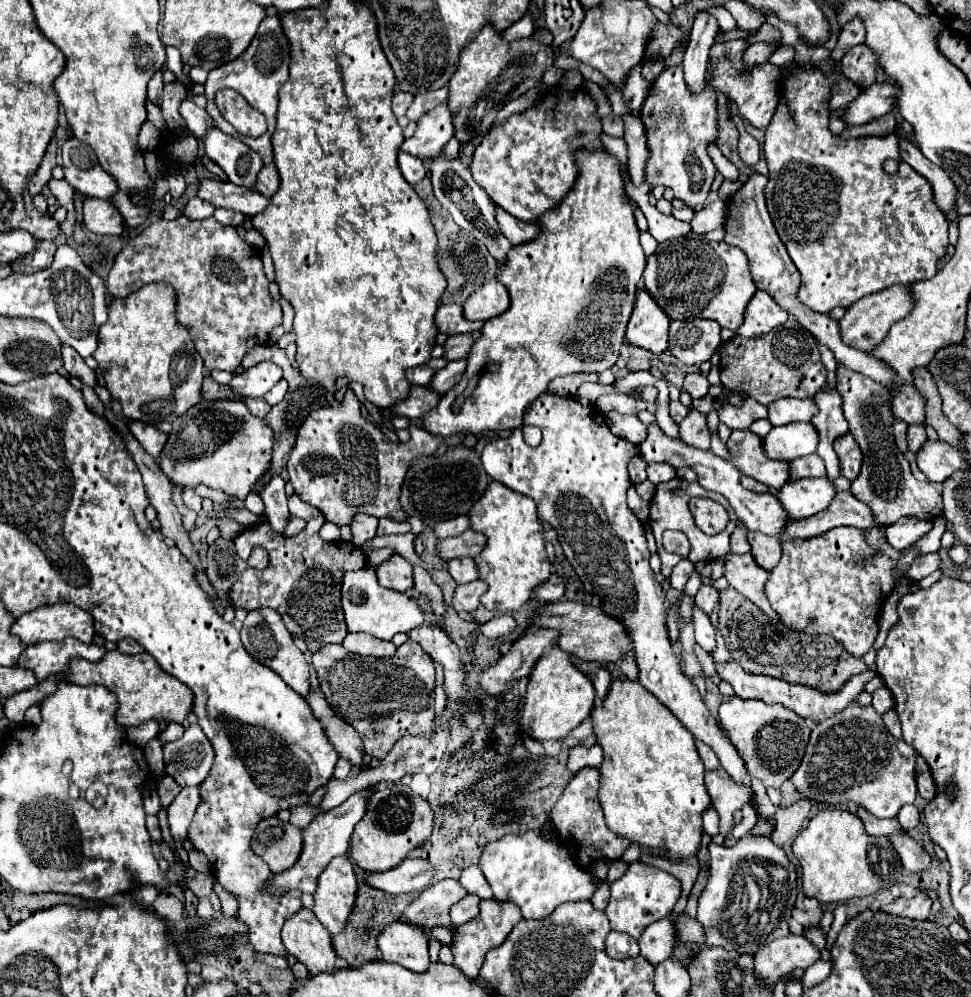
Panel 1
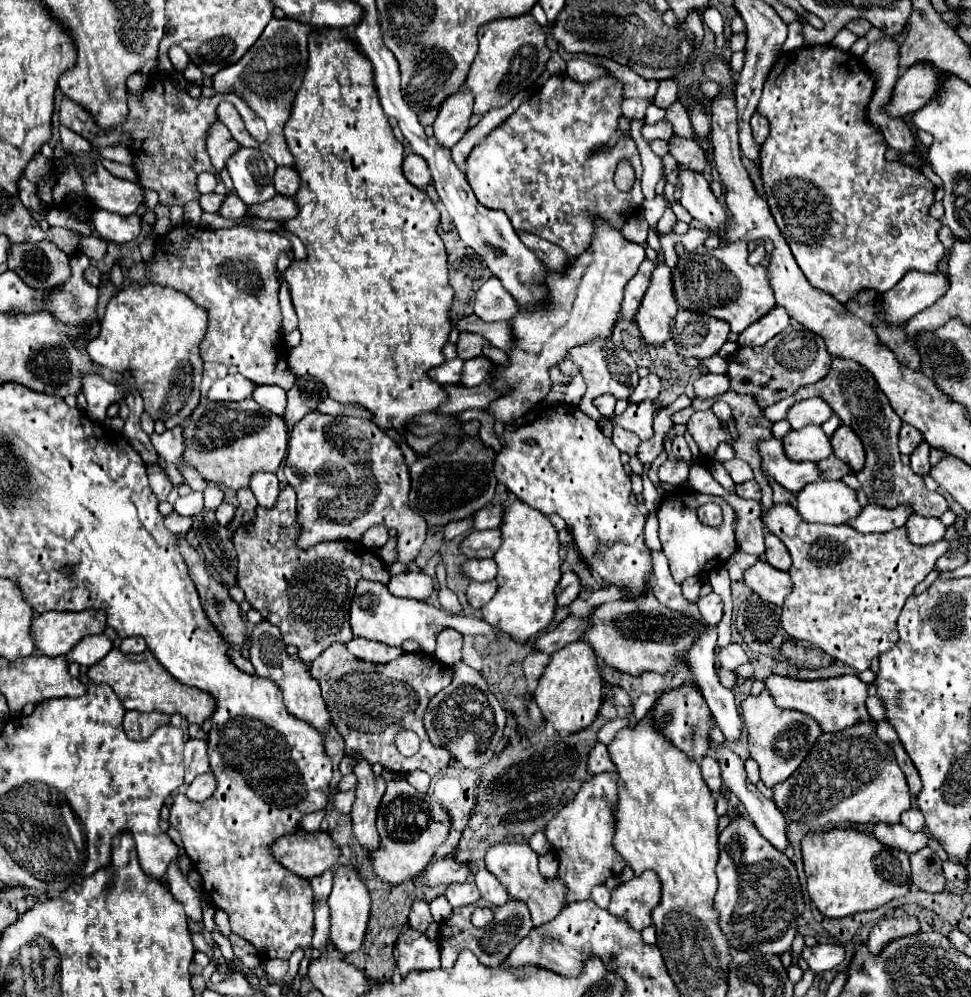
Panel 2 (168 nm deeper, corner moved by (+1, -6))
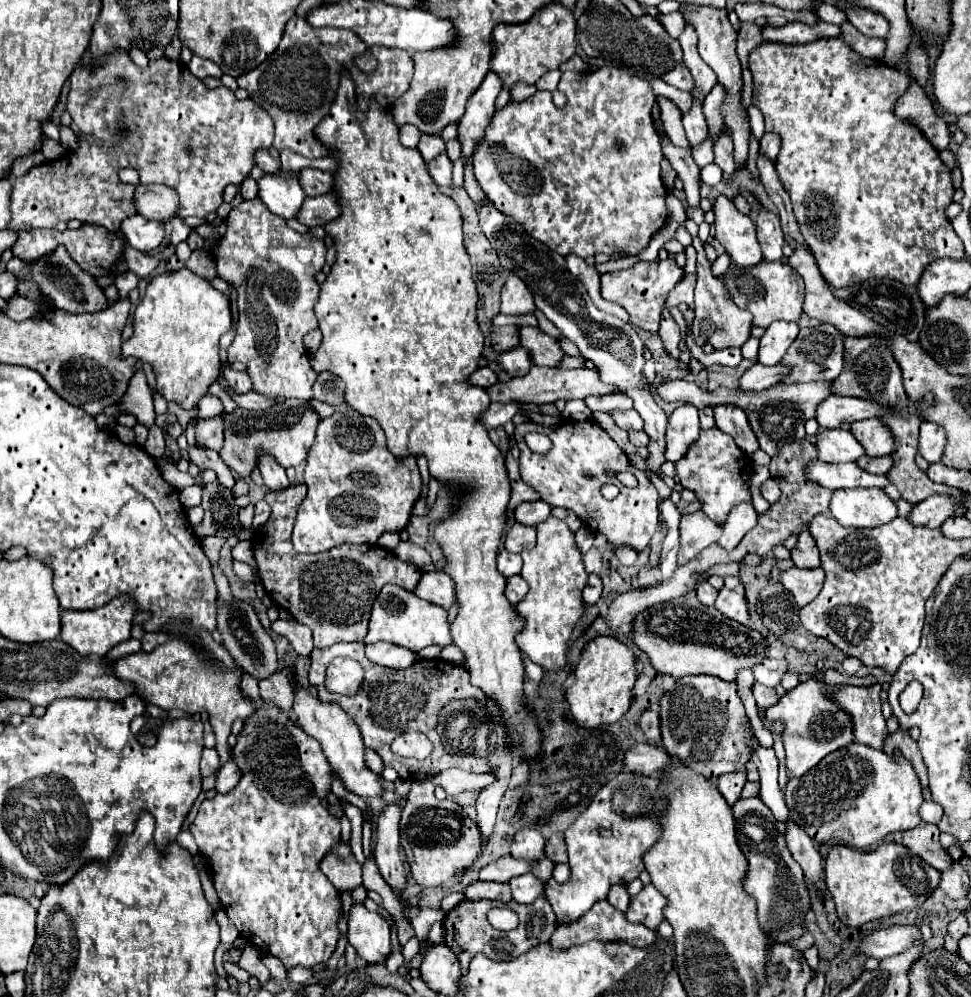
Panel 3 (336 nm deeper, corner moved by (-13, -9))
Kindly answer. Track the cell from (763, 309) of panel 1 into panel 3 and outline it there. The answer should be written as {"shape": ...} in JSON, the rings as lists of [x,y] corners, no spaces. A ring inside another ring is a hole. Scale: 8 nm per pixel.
{"shape":[[[774,322],[766,328],[766,334],[760,338],[760,354],[758,360],[764,366],[774,366],[782,360],[790,344],[798,336],[796,322]]]}

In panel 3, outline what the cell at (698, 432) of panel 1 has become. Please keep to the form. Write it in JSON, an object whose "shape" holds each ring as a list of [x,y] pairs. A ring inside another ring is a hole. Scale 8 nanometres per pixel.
{"shape":[[[720,404],[714,408],[714,418],[716,418],[716,426],[730,434],[736,444],[746,452],[746,454],[752,454],[760,448],[748,420],[746,420],[746,414],[742,412],[742,408],[738,406],[728,406],[728,404]]]}

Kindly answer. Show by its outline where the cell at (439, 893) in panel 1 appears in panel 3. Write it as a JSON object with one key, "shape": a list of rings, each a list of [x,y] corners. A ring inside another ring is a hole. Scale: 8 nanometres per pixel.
{"shape":[[[474,882],[466,888],[464,894],[468,900],[498,900],[504,904],[512,900],[508,882]]]}

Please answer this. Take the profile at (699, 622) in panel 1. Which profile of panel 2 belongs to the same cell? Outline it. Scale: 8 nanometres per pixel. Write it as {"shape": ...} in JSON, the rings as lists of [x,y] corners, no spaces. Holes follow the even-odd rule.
{"shape":[[[730,643],[728,647],[716,647],[714,655],[716,655],[716,661],[720,663],[720,667],[726,667],[726,669],[736,669],[738,665],[748,661],[748,655],[736,643]]]}

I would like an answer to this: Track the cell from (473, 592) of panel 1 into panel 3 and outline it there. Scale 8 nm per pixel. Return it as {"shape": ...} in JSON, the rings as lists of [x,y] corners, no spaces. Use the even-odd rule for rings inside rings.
{"shape":[[[512,576],[508,578],[508,584],[506,584],[506,598],[510,600],[510,604],[518,604],[528,590],[530,588],[526,586],[526,580],[522,580],[522,576]]]}

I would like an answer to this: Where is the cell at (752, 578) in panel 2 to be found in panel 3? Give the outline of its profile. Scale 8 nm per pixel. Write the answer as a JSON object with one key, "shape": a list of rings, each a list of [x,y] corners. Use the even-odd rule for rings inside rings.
{"shape":[[[794,566],[780,574],[780,582],[784,584],[786,590],[790,590],[794,594],[796,604],[802,608],[820,594],[822,584],[824,584],[824,572],[822,572],[822,568],[800,570]]]}

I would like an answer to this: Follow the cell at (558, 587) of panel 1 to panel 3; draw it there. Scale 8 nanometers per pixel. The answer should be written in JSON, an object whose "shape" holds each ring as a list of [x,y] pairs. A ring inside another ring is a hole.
{"shape":[[[590,574],[588,584],[584,588],[584,602],[586,604],[596,604],[600,594],[602,594],[602,580],[596,574]]]}

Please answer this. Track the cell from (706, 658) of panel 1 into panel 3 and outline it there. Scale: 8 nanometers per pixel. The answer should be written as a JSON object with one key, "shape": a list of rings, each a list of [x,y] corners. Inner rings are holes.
{"shape":[[[754,682],[754,698],[756,698],[756,706],[762,710],[762,712],[760,712],[760,718],[762,718],[762,720],[766,720],[764,712],[780,700],[780,696],[776,694],[774,688],[766,688],[766,686],[758,684],[758,682]]]}

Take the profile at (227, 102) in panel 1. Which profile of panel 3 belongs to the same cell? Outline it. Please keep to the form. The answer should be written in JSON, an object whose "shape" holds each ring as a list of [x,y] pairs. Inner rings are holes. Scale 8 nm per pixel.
{"shape":[[[112,52],[110,56],[100,56],[98,62],[90,62],[88,58],[80,60],[76,64],[76,68],[72,70],[70,74],[70,92],[68,92],[68,102],[66,102],[66,110],[70,112],[72,120],[78,124],[80,128],[80,134],[78,134],[78,148],[74,152],[68,152],[64,154],[62,158],[54,160],[54,162],[46,162],[46,164],[40,164],[40,166],[34,166],[26,176],[22,178],[14,178],[12,176],[12,220],[8,224],[10,230],[14,232],[20,232],[20,230],[32,230],[32,228],[56,228],[58,222],[68,222],[68,220],[74,220],[78,218],[80,222],[86,222],[86,224],[100,224],[112,232],[118,232],[120,230],[120,224],[124,218],[128,216],[134,216],[136,214],[136,208],[134,208],[134,186],[132,184],[124,184],[120,182],[118,178],[118,170],[120,168],[134,168],[138,170],[140,174],[140,184],[166,184],[170,188],[174,188],[180,196],[180,218],[188,218],[188,216],[198,216],[198,218],[206,218],[208,214],[216,212],[218,206],[224,202],[222,200],[222,192],[228,184],[240,184],[244,178],[242,178],[242,172],[250,172],[254,168],[254,152],[258,148],[270,148],[272,146],[272,140],[274,140],[274,124],[272,124],[272,118],[268,116],[268,112],[264,112],[262,108],[258,108],[258,104],[254,104],[252,100],[238,100],[234,96],[232,90],[228,90],[226,86],[218,86],[214,90],[206,88],[204,82],[200,78],[196,78],[194,74],[190,74],[188,66],[182,64],[182,62],[176,62],[176,60],[170,60],[166,56],[158,58],[158,60],[152,60],[148,64],[146,70],[138,68],[130,54],[128,52]]]}

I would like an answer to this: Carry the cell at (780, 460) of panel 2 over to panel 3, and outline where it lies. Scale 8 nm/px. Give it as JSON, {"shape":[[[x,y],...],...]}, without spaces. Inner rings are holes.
{"shape":[[[814,460],[806,468],[806,476],[808,476],[808,480],[818,482],[820,486],[826,486],[830,490],[838,490],[838,488],[884,488],[890,484],[890,478],[886,474],[870,474],[870,472],[858,468],[856,462],[826,464],[826,462]]]}

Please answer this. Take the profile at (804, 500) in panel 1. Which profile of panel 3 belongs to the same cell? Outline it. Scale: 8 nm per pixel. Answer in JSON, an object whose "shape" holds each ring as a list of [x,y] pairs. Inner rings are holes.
{"shape":[[[842,488],[830,502],[832,516],[842,526],[874,528],[898,516],[896,502],[880,488]]]}

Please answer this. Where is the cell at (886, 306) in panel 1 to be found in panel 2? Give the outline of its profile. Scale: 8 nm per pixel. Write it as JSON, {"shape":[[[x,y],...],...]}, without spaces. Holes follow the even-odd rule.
{"shape":[[[906,273],[904,279],[898,281],[888,293],[884,293],[884,317],[892,321],[892,325],[900,325],[900,321],[912,319],[916,313],[924,311],[948,289],[948,277],[940,273]]]}

